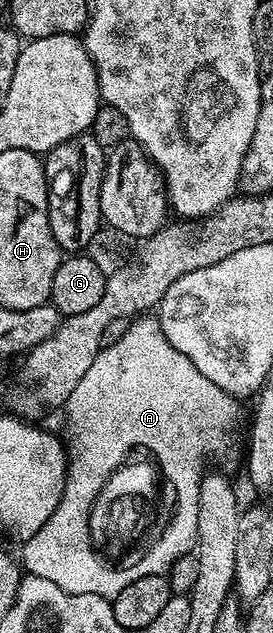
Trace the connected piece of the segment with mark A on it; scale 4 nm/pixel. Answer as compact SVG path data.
M139 317L132 321L129 325L129 329L125 329L125 334L121 336L121 341L117 341L108 347L103 347L97 353L97 357L93 357L93 365L89 365L89 369L85 372L85 377L81 377L81 381L77 384L77 389L73 389L73 393L67 398L65 404L65 412L67 411L67 435L65 434L65 439L69 444L67 472L71 475L75 475L75 479L71 479L71 491L63 492L67 495L94 495L97 498L99 491L107 484L108 477L112 475L114 471L120 470L120 468L128 462L129 456L127 456L126 451L129 450L130 447L144 447L145 450L152 451L152 453L155 454L153 459L161 468L162 478L164 475L164 477L171 482L172 489L175 490L175 512L171 515L171 524L160 533L159 540L157 540L136 563L131 563L128 567L123 567L118 571L115 567L103 567L104 560L100 558L95 548L92 547L91 534L87 532L87 522L91 516L91 508L87 506L87 503L79 503L79 507L75 507L75 511L63 511L63 515L59 515L59 519L63 519L63 543L67 543L67 547L63 547L63 555L59 555L59 559L55 559L55 551L51 551L51 523L48 523L48 521L45 521L45 525L41 529L37 529L37 533L32 539L26 540L26 542L22 544L23 559L21 555L21 563L25 568L26 574L45 577L45 581L53 581L57 585L61 585L61 589L65 589L67 595L93 593L94 595L100 595L102 599L109 600L114 599L117 593L121 593L121 589L125 589L125 585L129 585L129 581L137 581L137 577L145 577L146 575L167 575L172 565L175 564L184 553L190 552L195 546L195 538L197 537L197 493L199 492L199 486L205 474L203 462L206 461L207 455L225 454L227 446L234 441L234 429L239 421L239 403L240 400L236 398L236 396L225 393L225 389L217 389L217 385L213 385L213 381L209 381L209 377L197 373L197 365L193 365L193 361L189 361L189 357L185 357L185 353L177 353L177 349L173 349L173 345L169 343L165 337L165 333L159 328L158 318Z

